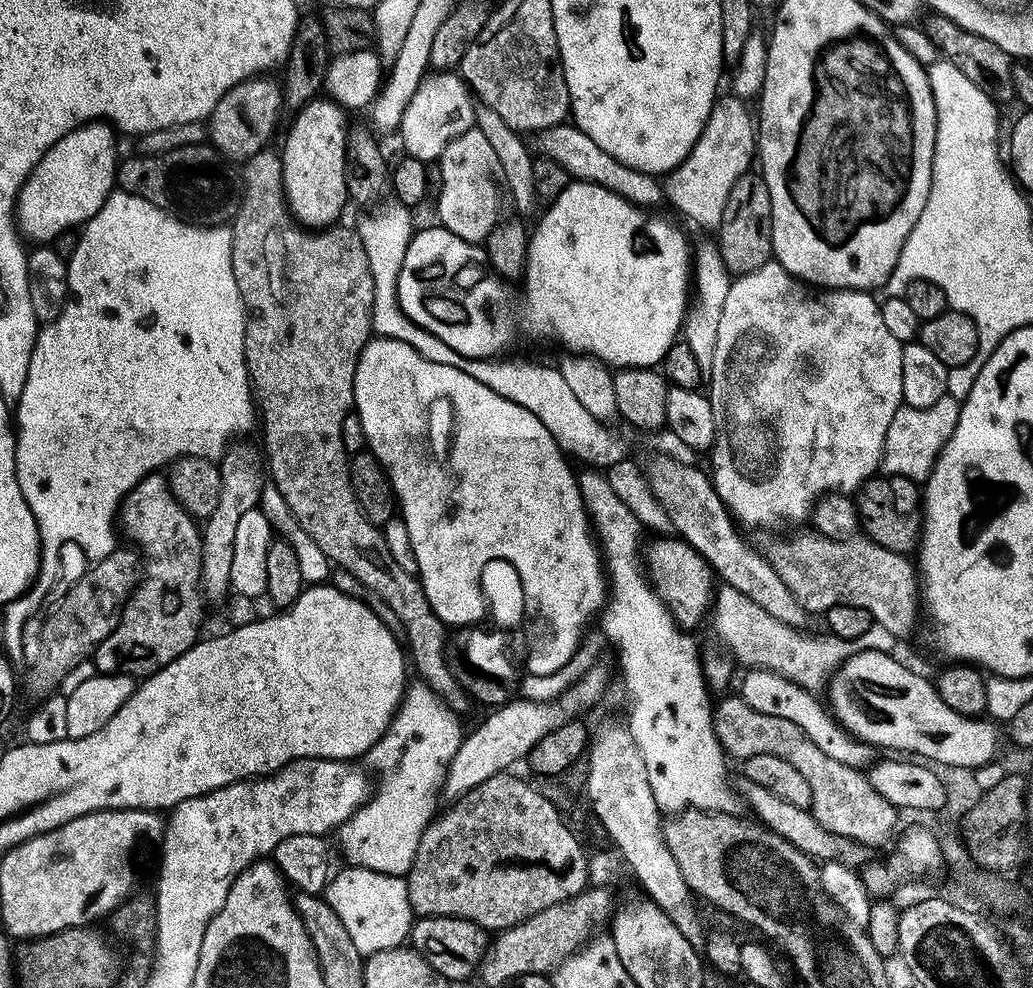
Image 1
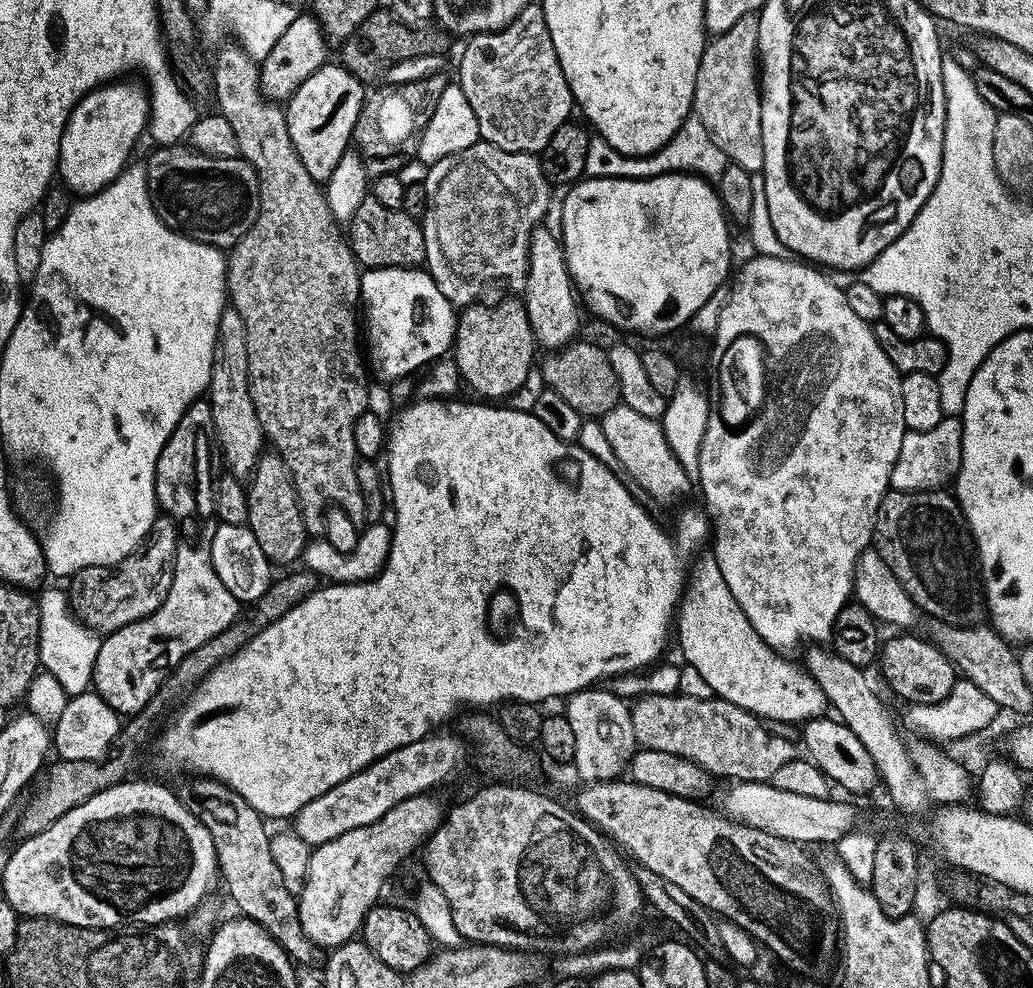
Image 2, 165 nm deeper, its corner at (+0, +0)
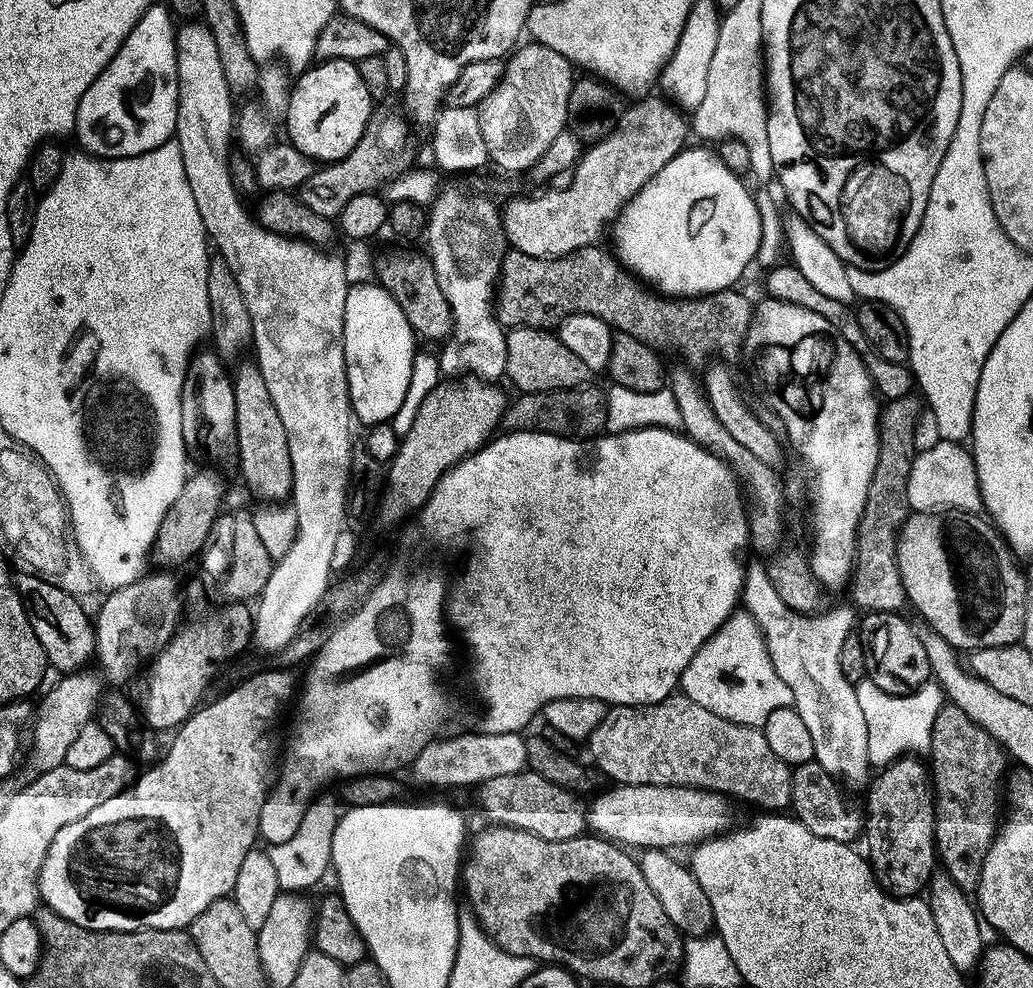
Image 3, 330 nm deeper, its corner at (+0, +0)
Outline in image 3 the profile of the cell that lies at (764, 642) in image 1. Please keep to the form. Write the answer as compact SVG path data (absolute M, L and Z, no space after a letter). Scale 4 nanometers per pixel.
M737 610L728 616L724 625L698 649L694 658L690 658L690 666L686 666L686 670L680 675L678 688L683 695L698 702L698 706L718 714L718 718L726 718L730 722L738 722L751 728L763 729L766 718L770 718L774 710L793 707L790 687L786 686L774 668L763 631L758 622L745 610Z

